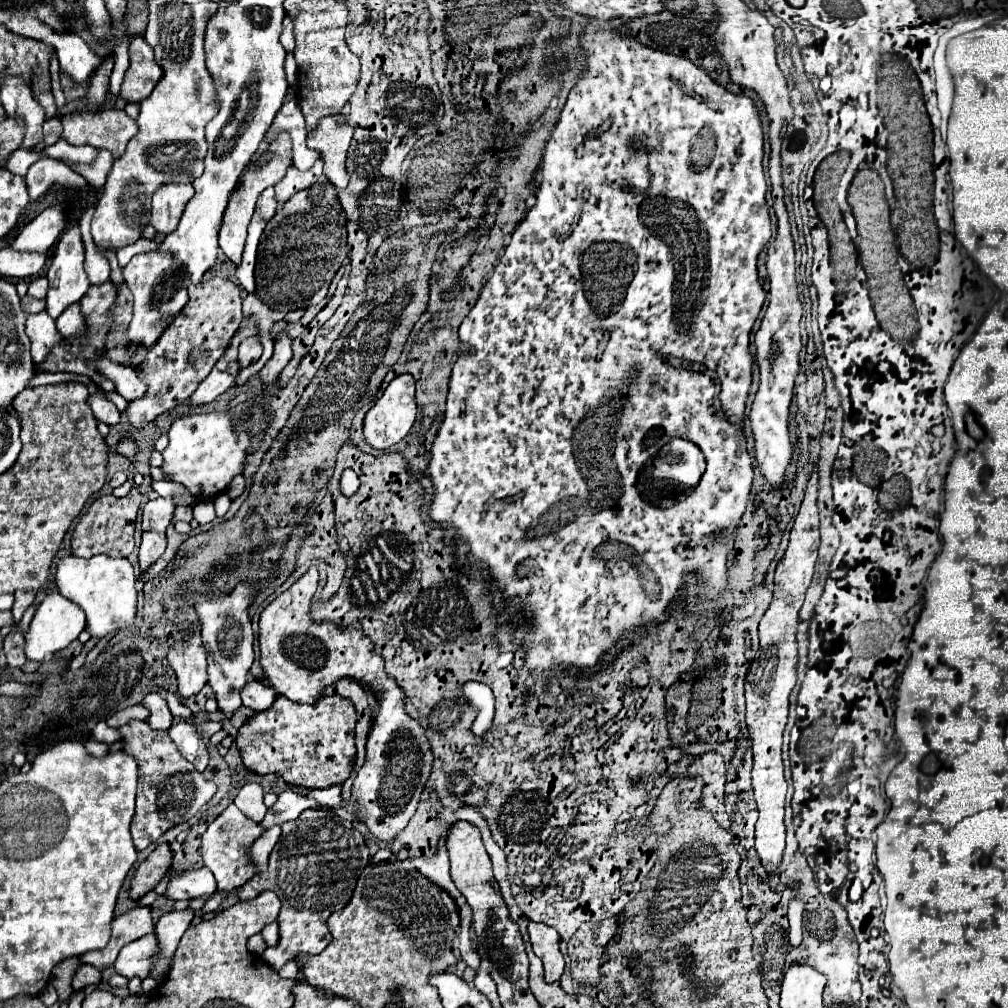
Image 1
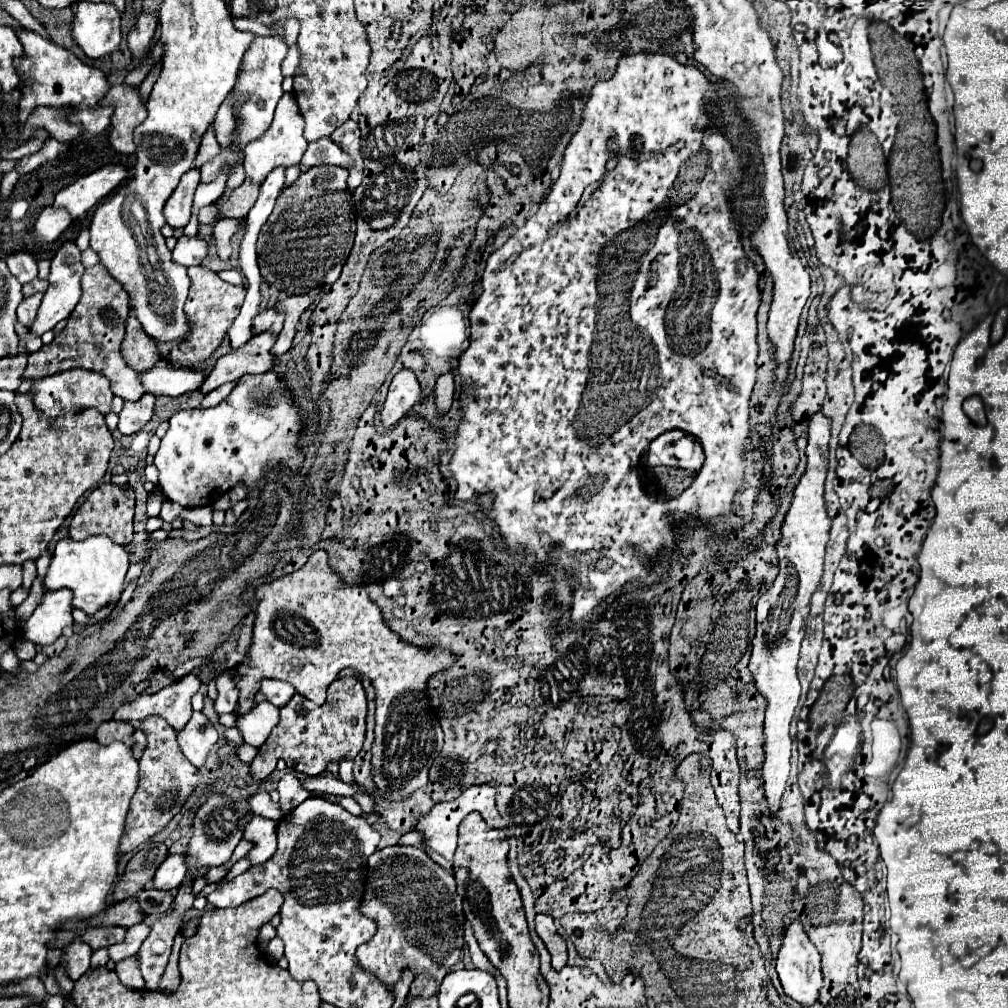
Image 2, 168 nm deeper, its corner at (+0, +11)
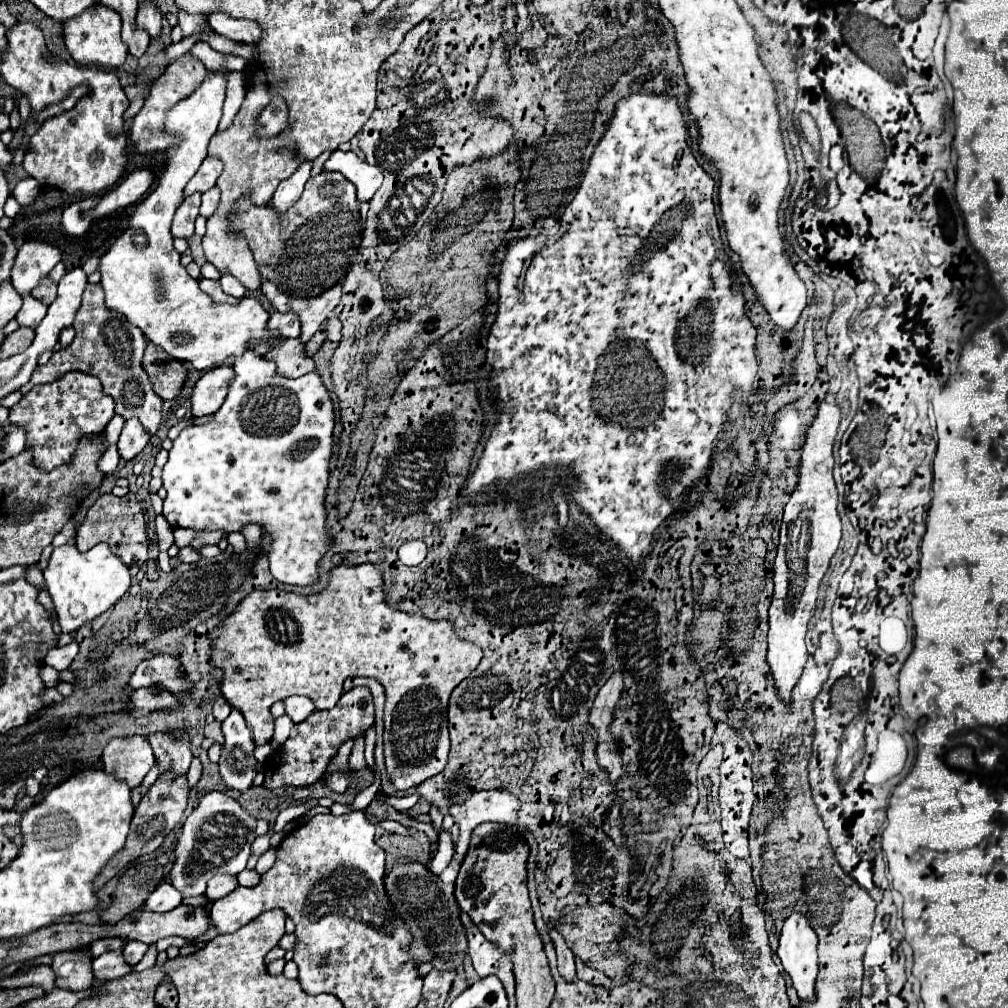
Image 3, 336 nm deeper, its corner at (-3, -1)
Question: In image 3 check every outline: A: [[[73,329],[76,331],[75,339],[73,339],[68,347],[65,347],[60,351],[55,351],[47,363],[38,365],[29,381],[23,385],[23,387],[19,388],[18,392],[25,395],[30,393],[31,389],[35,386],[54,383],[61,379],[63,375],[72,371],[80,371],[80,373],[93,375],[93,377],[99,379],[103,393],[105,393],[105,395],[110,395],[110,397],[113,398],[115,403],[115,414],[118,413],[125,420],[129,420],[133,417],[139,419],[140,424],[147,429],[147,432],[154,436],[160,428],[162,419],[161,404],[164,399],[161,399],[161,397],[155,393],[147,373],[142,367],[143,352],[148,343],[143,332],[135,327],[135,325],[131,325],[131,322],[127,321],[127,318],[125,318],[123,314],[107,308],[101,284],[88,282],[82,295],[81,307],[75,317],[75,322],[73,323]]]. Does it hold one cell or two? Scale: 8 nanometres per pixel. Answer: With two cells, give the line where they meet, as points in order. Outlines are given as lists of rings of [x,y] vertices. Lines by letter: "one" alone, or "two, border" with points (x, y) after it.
A: one

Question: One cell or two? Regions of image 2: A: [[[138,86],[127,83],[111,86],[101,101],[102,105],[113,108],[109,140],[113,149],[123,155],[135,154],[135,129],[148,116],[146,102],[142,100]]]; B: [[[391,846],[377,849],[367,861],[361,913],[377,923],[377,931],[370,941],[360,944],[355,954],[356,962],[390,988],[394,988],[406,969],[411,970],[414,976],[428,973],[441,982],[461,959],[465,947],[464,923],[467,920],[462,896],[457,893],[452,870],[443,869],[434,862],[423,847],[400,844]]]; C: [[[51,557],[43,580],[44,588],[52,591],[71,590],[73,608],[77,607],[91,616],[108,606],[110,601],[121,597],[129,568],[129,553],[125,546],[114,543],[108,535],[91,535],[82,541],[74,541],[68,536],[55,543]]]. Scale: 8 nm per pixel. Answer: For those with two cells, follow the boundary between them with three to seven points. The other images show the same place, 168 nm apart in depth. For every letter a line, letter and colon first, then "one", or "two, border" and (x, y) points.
A: one
B: one
C: one

